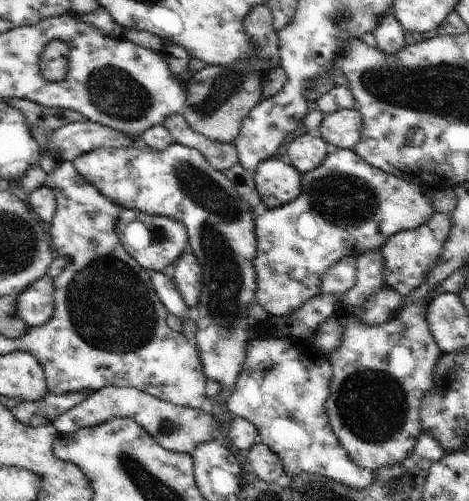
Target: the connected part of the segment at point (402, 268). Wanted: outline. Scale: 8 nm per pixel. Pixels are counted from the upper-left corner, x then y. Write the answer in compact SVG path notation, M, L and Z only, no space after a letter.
M435 212L428 219L428 223L424 223L416 229L400 231L396 235L392 235L380 249L382 259L384 259L382 275L384 275L385 285L398 291L402 299L406 295L410 295L410 291L420 287L428 275L428 271L432 271L436 267L436 261L442 255L442 247L446 245L450 231L452 231L450 214Z

